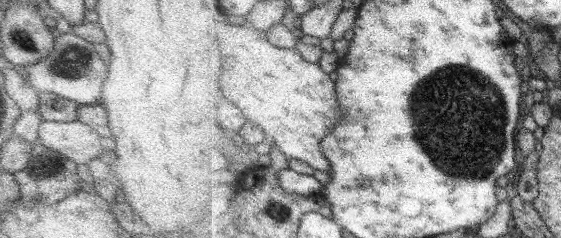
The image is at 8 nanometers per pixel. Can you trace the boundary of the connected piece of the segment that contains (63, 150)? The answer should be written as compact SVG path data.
M42 121L37 140L47 149L53 149L76 165L87 164L89 159L95 159L99 153L103 153L99 143L105 141L98 133L87 129L87 125L79 121Z

